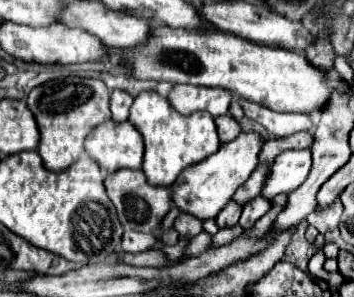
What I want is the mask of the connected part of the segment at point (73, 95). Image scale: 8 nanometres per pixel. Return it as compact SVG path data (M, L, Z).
M64 77L34 87L26 99L28 109L34 113L40 131L38 153L48 171L64 171L84 153L86 135L100 123L110 119L110 91L100 79Z

